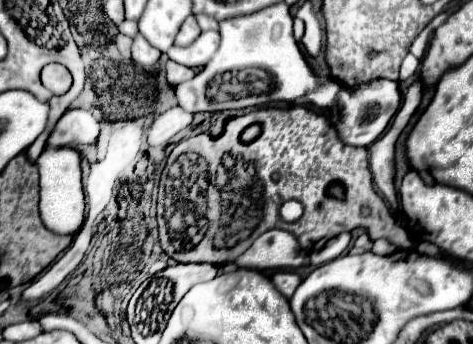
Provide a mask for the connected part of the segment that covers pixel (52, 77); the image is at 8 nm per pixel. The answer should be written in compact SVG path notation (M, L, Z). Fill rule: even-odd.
M51 63L46 65L40 74L42 84L54 95L65 94L72 85L72 75L64 65Z

